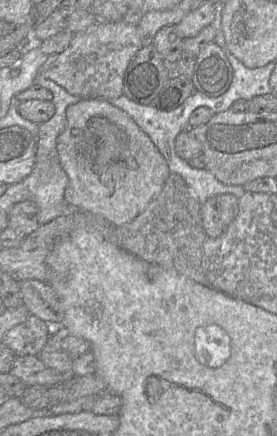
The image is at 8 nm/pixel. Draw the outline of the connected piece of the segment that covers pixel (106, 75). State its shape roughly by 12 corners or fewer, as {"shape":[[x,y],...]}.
{"shape":[[97,22],[39,75],[113,100],[142,47],[136,25]]}

